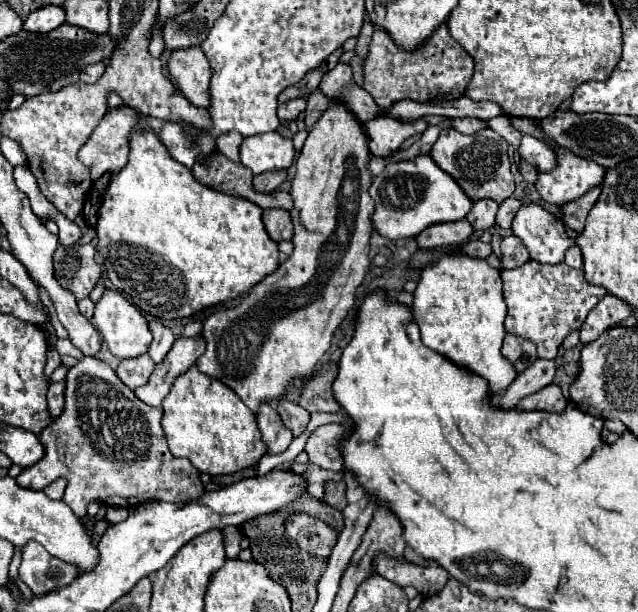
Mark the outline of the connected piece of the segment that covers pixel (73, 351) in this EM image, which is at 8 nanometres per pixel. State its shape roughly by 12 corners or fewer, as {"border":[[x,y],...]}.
{"border":[[57,338],[54,348],[61,356],[84,358],[68,338]]}

